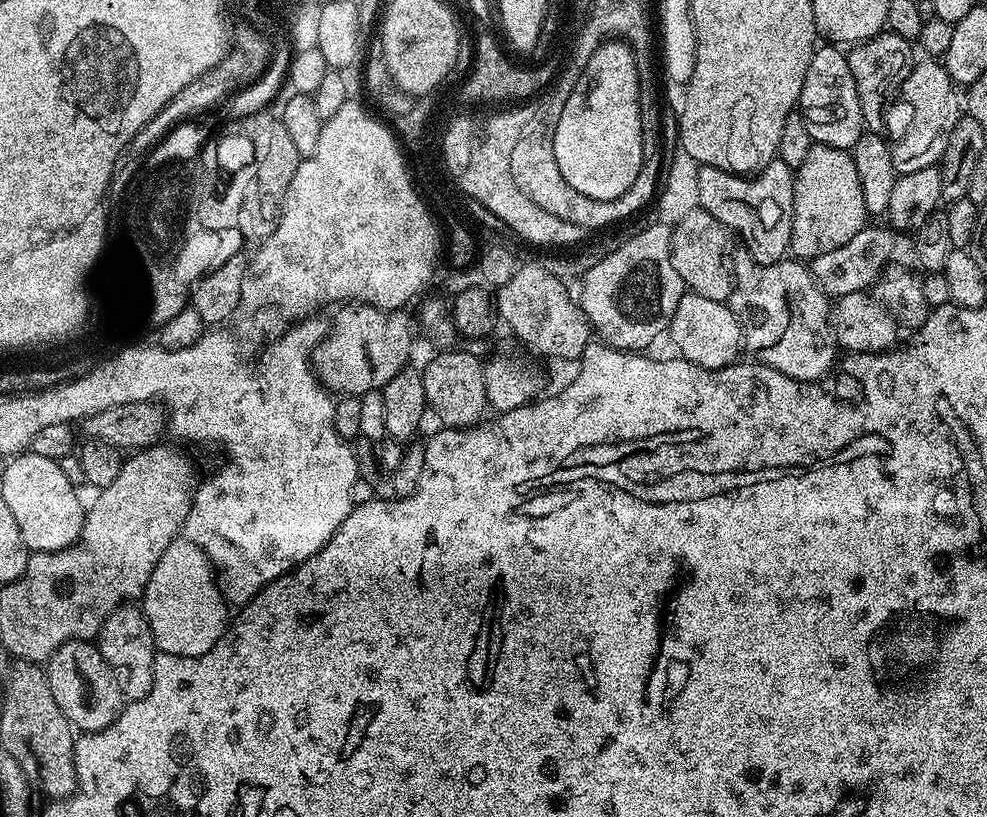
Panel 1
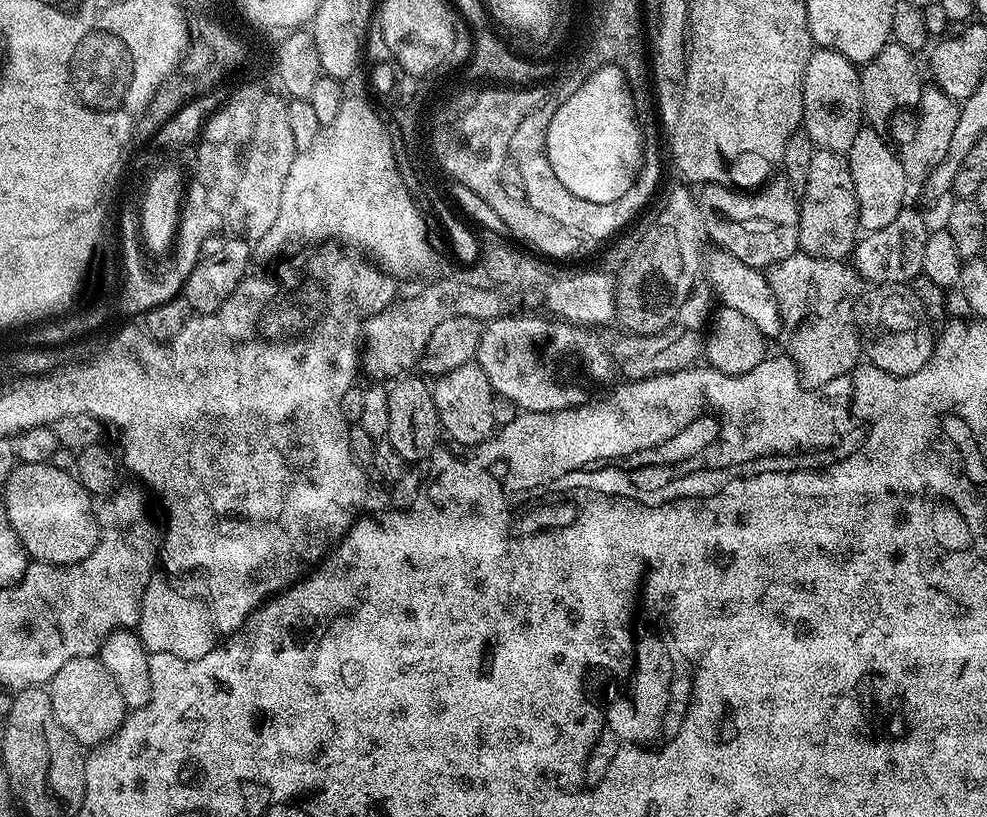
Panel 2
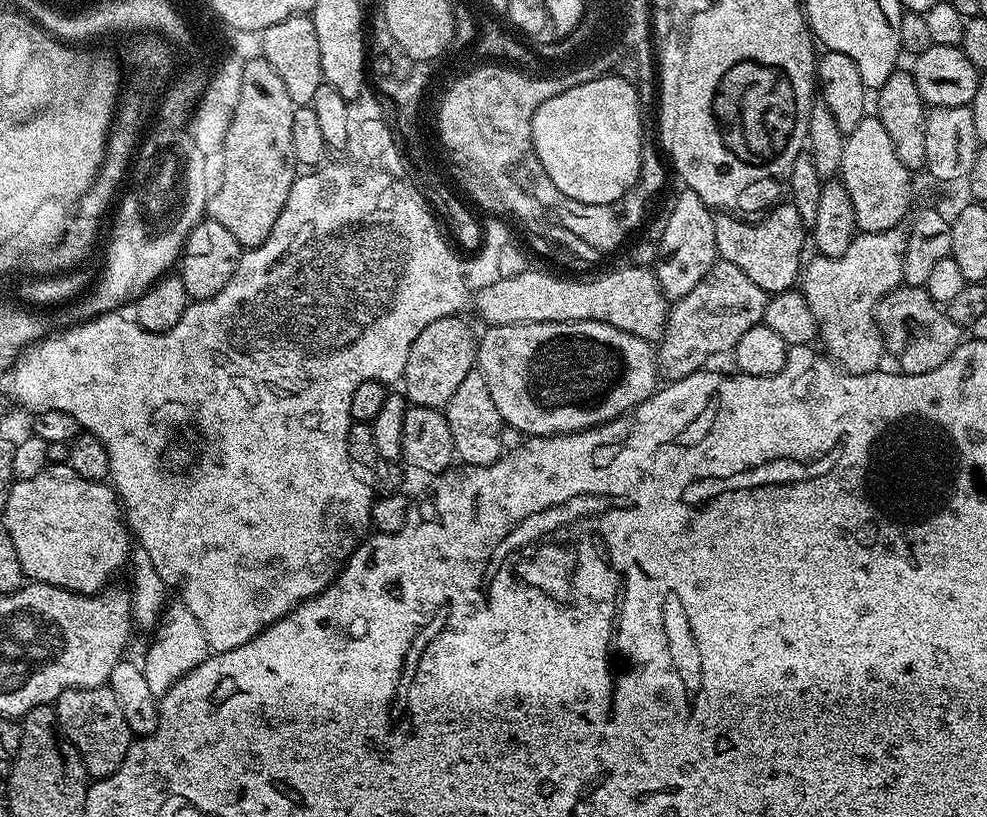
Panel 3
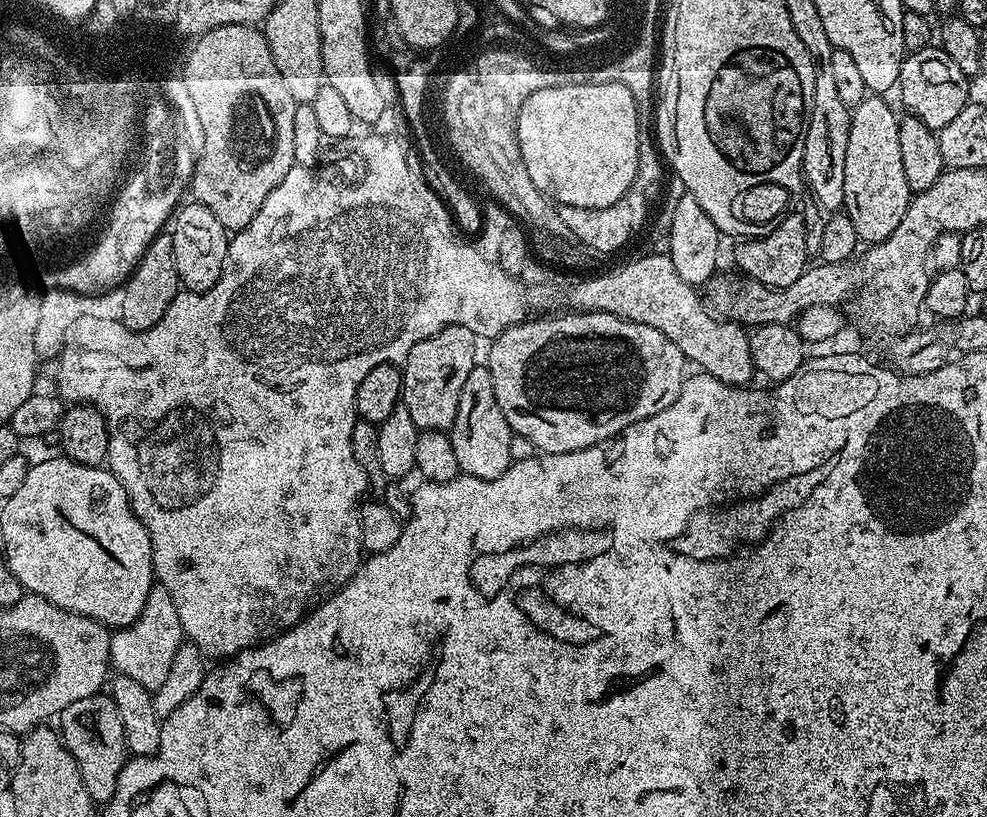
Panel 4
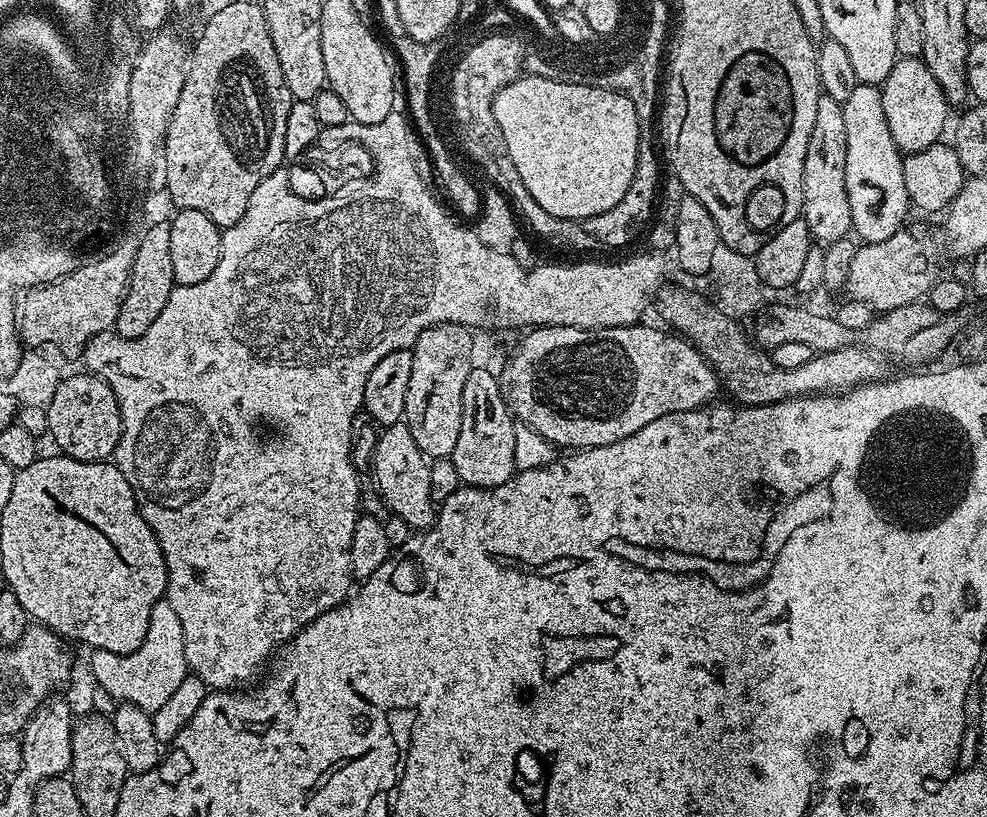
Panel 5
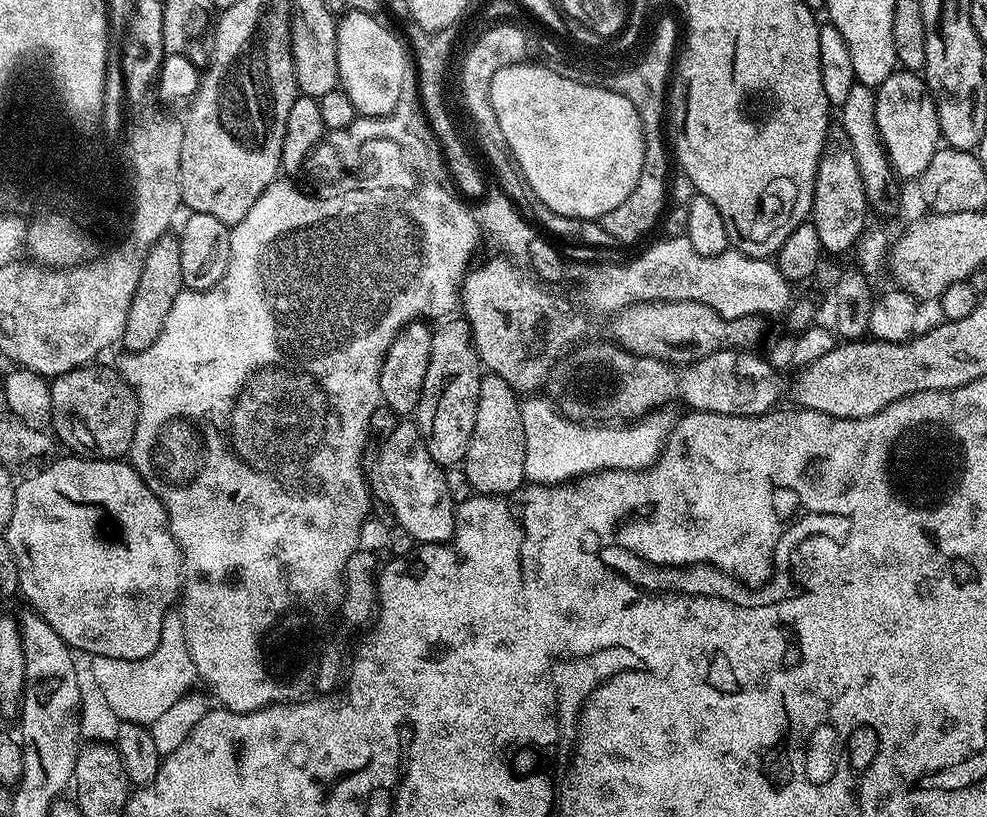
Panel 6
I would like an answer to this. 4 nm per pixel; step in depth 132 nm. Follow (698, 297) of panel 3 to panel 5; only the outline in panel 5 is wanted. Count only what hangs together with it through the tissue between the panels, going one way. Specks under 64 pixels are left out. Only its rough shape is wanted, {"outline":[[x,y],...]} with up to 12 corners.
{"outline":[[922,225],[861,243],[846,292],[877,313],[923,301],[937,279]]}

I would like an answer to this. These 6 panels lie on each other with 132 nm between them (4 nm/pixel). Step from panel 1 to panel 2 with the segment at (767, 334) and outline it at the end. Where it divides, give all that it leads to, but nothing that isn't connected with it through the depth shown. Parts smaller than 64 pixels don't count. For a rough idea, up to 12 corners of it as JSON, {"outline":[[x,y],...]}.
{"outline":[[790,254],[767,273],[814,389],[862,360],[851,263]]}

